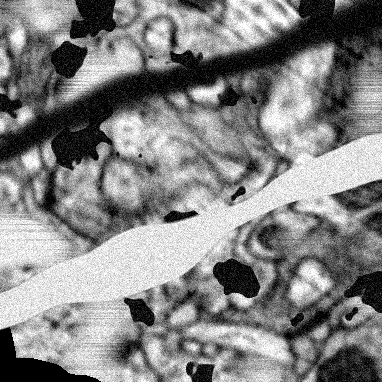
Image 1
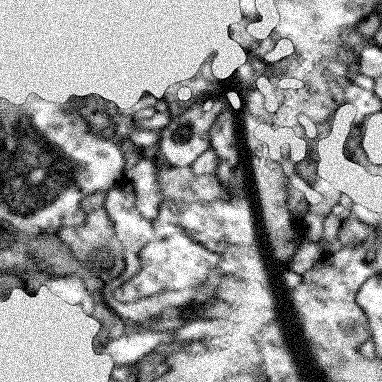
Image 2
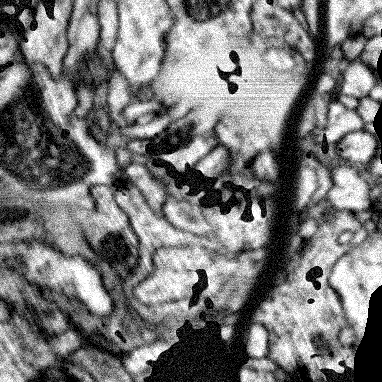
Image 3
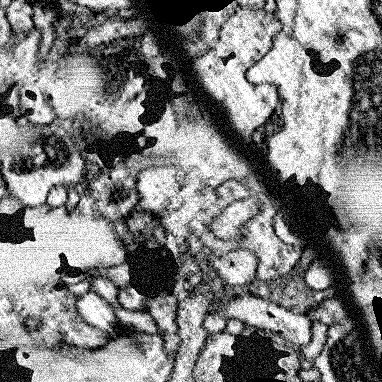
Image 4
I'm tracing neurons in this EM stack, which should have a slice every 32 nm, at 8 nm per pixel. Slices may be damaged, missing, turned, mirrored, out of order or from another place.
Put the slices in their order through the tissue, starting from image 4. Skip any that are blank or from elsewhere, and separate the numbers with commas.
4, 1, 2, 3

